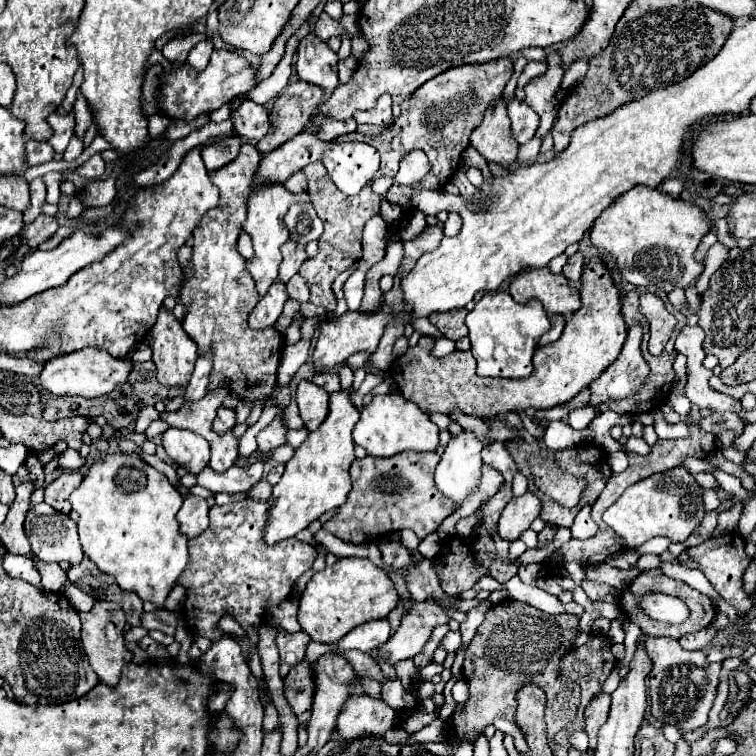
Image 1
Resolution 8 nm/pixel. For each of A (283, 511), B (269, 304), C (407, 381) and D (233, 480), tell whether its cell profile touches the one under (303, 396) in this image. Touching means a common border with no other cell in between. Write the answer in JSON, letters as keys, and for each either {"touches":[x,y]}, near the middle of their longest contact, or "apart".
{"A":{"touches":[325,417]},"B":"apart","C":"apart","D":"apart"}

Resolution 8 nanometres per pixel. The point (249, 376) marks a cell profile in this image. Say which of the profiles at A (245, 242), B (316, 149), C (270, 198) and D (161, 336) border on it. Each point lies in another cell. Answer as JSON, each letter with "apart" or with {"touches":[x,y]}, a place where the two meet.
{"A":{"touches":[237,248]},"B":{"touches":[257,169]},"C":{"touches":[246,206]},"D":{"touches":[190,337]}}

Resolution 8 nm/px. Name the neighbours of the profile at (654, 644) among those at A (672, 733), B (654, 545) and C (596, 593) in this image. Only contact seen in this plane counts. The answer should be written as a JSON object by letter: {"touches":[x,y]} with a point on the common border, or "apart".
{"A":{"touches":[673,724]},"B":"apart","C":"apart"}

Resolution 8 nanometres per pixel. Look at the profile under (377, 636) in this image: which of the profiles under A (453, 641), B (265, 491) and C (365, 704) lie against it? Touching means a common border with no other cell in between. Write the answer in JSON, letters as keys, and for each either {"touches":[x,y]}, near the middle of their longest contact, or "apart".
{"A":"apart","B":"apart","C":"apart"}

